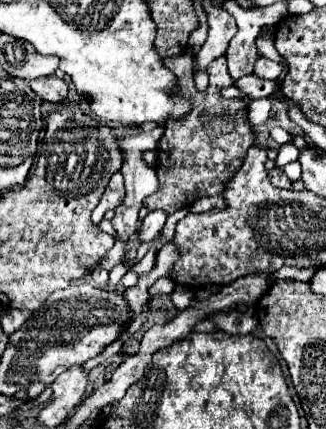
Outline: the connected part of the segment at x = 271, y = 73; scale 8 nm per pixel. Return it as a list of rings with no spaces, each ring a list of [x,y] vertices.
[[[259,55],[253,73],[259,75],[259,77],[263,77],[263,79],[277,79],[283,73],[283,69],[285,69],[285,59],[279,61],[279,63],[273,63],[267,57],[261,57]]]

